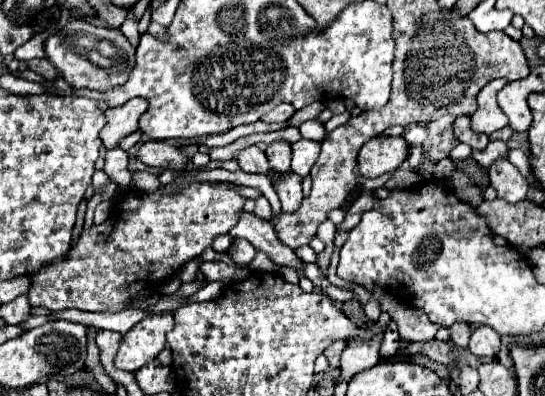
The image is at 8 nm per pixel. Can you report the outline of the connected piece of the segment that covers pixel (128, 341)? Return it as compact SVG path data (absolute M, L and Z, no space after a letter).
M154 314L140 320L120 340L120 350L114 358L118 370L136 372L144 364L152 362L166 346L166 332L174 328L172 314Z

